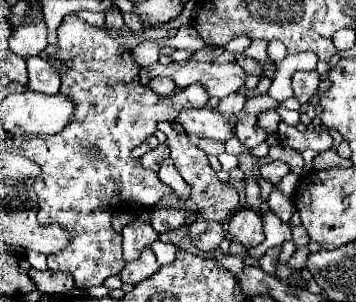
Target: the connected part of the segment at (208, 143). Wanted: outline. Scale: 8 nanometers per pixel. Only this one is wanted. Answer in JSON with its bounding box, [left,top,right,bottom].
[188,136,224,156]

